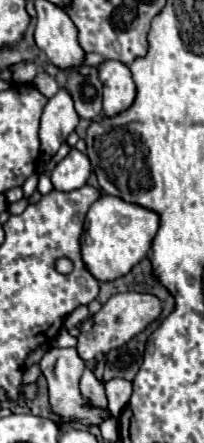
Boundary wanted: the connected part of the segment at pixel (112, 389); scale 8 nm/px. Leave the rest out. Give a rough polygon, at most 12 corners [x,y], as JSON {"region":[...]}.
{"region":[[108,380],[108,406],[114,418],[130,400],[132,382]]}

